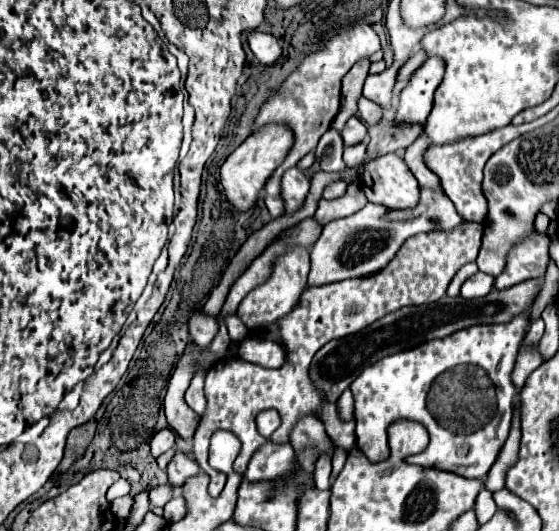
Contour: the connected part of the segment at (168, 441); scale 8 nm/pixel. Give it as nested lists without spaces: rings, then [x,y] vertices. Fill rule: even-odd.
[[[162,429],[162,431],[158,431],[158,433],[154,435],[150,447],[152,447],[152,455],[154,455],[154,457],[160,457],[164,451],[172,449],[172,447],[174,447],[174,433],[172,433],[172,429]]]

